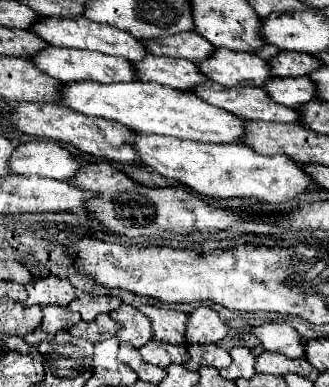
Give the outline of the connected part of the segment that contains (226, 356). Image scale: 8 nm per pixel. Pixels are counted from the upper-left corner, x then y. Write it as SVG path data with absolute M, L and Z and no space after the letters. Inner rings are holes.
M188 345L188 352L190 359L186 363L188 369L192 371L198 371L200 365L212 365L216 369L222 369L222 367L228 367L230 365L230 353L226 349L218 345Z

